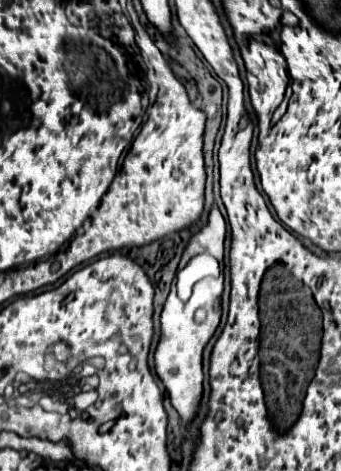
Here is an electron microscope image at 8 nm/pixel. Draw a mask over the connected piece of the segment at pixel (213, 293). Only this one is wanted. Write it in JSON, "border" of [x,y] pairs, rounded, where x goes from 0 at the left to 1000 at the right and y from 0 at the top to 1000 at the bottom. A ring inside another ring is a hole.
{"border":[[[657,586],[598,592],[569,607],[563,626],[537,643],[519,631],[513,609],[501,609],[501,622],[478,648],[472,660],[472,711],[455,741],[455,788],[478,817],[496,830],[501,860],[519,868],[519,877],[537,890],[537,902],[554,902],[566,881],[578,877],[589,834],[595,834],[595,741],[607,724],[625,715],[642,682],[648,682],[648,631],[657,616]],[[601,656],[601,682],[572,682],[572,660]]]}

